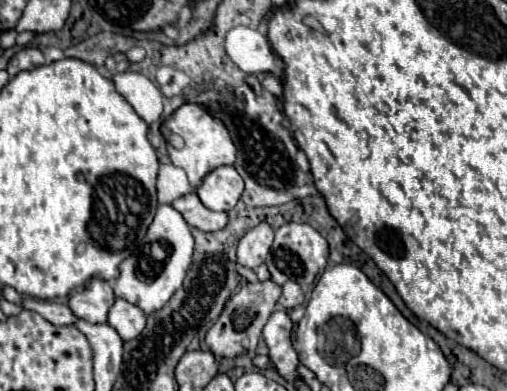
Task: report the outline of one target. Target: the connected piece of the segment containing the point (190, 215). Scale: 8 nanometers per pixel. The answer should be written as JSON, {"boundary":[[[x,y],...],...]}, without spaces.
{"boundary":[[[195,192],[173,200],[171,206],[181,212],[181,216],[191,228],[197,228],[201,232],[215,232],[227,224],[227,212],[213,212],[205,208]]]}

